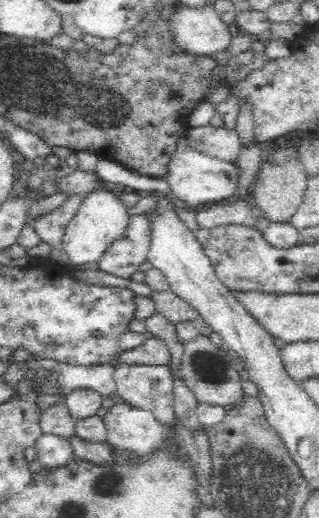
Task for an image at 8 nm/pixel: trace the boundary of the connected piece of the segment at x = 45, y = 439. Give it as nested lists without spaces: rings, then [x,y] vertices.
[[[43,433],[33,446],[36,459],[47,469],[64,467],[75,457],[69,438],[63,436]]]

